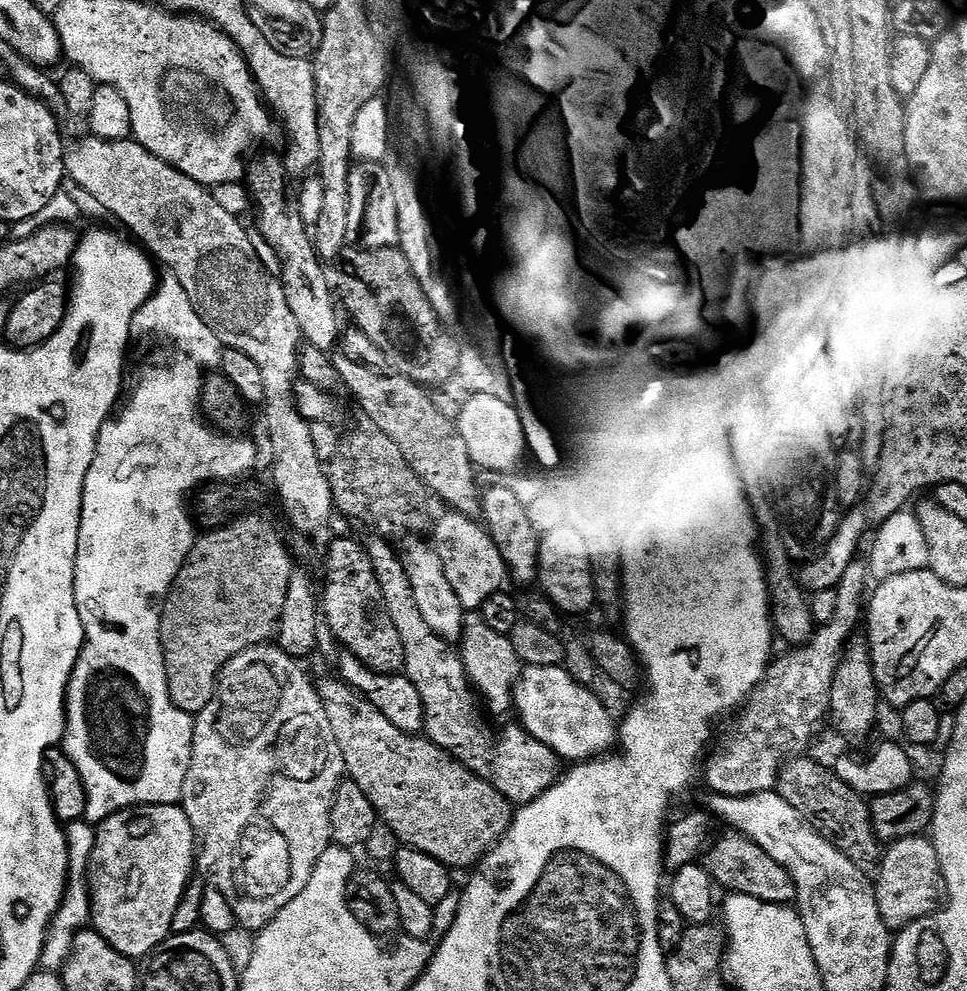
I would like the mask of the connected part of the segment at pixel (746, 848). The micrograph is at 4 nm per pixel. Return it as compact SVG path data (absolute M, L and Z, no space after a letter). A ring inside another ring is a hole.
M739 834L727 835L720 841L717 839L706 852L706 869L713 881L721 889L729 888L727 891L732 894L746 894L771 904L791 905L796 899L796 887L786 868L778 866L778 862L774 862L774 858L770 858L770 854L750 838Z

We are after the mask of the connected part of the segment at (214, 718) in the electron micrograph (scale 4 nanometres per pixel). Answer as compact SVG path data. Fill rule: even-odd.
M272 642L259 644L250 650L242 650L242 654L226 662L216 680L216 689L210 702L194 716L194 742L184 783L182 807L196 836L195 867L206 881L207 887L216 888L224 895L226 902L232 907L235 923L249 928L252 934L259 933L260 929L266 927L287 904L294 902L294 898L298 898L302 890L306 890L306 882L310 882L310 874L314 874L318 858L322 858L324 851L333 843L330 826L331 804L334 802L337 788L346 776L344 759L330 730L330 722L320 701L317 685L314 680L312 684L311 678L296 664L299 663Z

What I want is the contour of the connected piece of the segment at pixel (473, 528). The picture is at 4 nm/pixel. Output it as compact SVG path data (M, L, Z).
M454 510L450 514L444 515L434 528L434 541L432 547L436 551L440 562L442 562L443 572L450 587L455 592L461 606L468 612L477 611L496 592L503 589L504 580L507 581L507 568L504 559L498 554L497 547L487 534L487 529L482 527L477 521L472 521L465 513L458 513Z

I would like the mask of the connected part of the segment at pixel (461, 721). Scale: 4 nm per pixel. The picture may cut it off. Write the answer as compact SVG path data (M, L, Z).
M373 535L370 538L363 541L364 553L372 563L374 578L380 587L380 603L384 605L384 613L402 640L403 675L410 678L422 698L423 735L443 752L453 756L456 763L463 764L475 776L490 782L490 786L494 786L494 790L504 795L513 806L534 802L556 785L562 775L562 760L554 749L532 737L519 723L513 722L497 736L492 733L491 726L484 721L485 713L478 703L477 693L468 683L468 675L457 649L433 632L420 616L398 552L396 556L395 550L388 545L391 543L383 537Z

